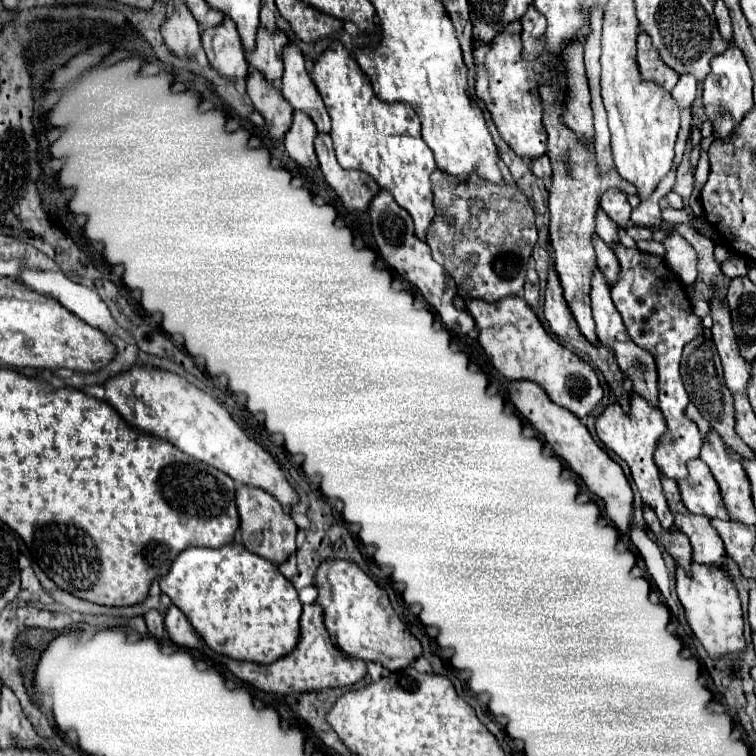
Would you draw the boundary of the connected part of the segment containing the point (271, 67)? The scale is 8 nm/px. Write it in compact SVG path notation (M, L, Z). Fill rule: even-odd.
M259 28L255 50L247 52L247 62L251 68L265 74L271 84L277 84L283 74L283 60L281 50L289 42L285 32L281 30L267 30Z

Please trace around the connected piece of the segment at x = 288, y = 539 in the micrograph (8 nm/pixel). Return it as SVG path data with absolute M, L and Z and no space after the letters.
M239 486L237 488L237 510L241 518L241 538L243 546L253 554L271 560L273 564L283 564L291 554L295 554L295 534L297 526L287 512L283 512L281 504L267 492L259 488Z

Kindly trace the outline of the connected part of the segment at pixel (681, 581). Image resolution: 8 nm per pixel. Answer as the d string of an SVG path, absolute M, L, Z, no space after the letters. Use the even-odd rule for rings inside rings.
M691 564L691 574L685 570L675 572L675 592L685 608L687 622L695 636L701 640L711 658L719 658L729 652L745 650L743 638L743 616L741 602L733 580L727 576L725 568L715 568L715 564Z

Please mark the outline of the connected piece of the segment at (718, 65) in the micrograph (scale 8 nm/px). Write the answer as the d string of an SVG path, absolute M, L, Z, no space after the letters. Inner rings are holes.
M729 46L711 62L711 72L703 82L703 104L707 118L713 122L713 132L717 138L729 138L733 128L743 120L745 112L749 112L755 106L751 72L743 52L737 46Z

